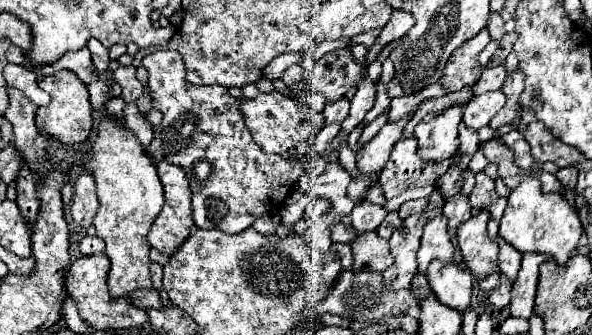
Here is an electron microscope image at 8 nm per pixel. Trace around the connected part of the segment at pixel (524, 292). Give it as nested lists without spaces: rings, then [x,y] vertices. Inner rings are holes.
[[[547,253],[523,255],[521,271],[519,271],[519,277],[513,283],[513,291],[511,291],[511,315],[513,317],[525,317],[525,319],[531,317],[533,299],[535,299],[535,291],[537,291],[537,279],[539,279],[539,265],[549,259],[551,257]]]

